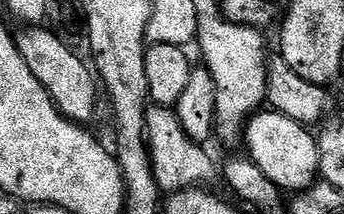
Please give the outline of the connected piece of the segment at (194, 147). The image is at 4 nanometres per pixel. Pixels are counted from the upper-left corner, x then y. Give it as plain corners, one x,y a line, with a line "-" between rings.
150,106
145,113
145,138
149,145
149,160
153,166
153,176
157,188
162,193
176,193
209,185
209,182
219,175
219,167
213,164
211,156
200,143
191,141
179,125
179,117
172,107

